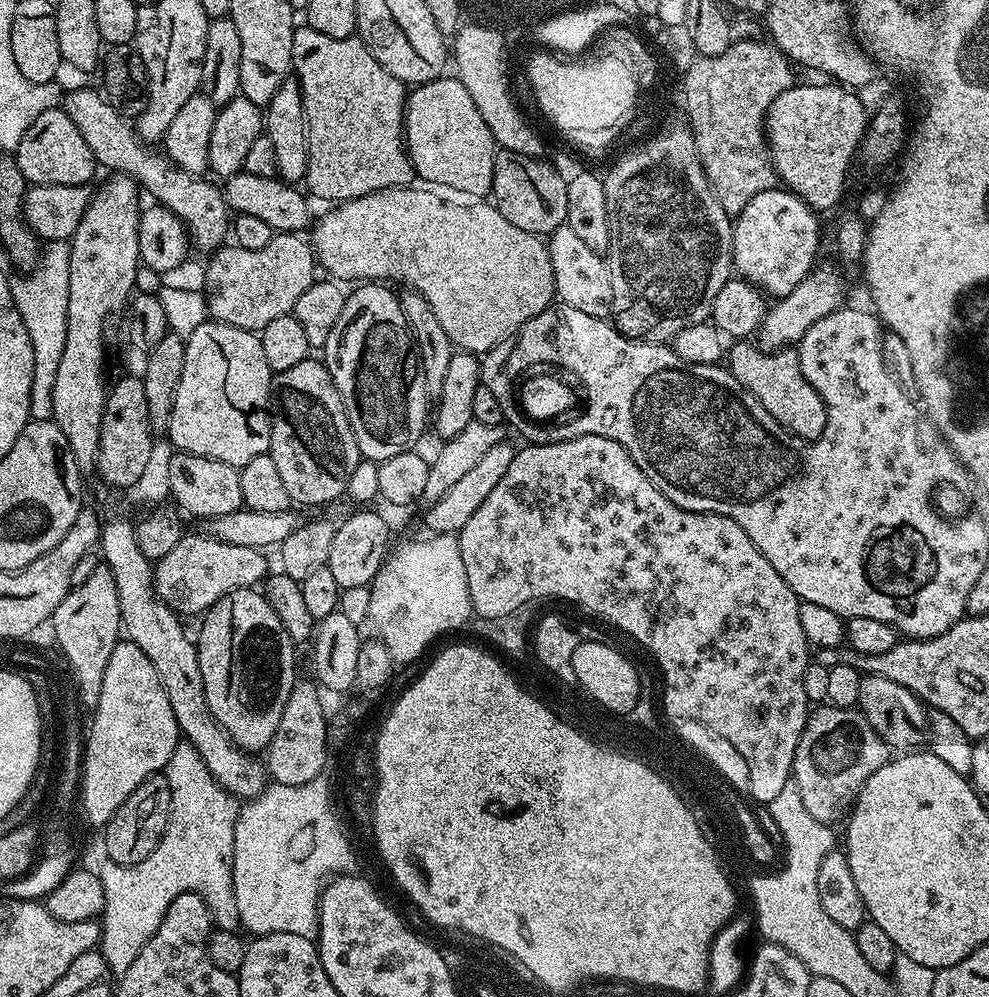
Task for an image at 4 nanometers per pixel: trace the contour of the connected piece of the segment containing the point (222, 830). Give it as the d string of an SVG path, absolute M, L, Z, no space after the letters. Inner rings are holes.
M187 742L176 745L162 774L168 780L172 801L168 825L154 854L137 864L104 862L98 868L106 894L98 951L116 978L130 968L142 946L150 942L178 894L193 892L202 897L219 931L236 932L241 927L232 885L234 826L241 810L237 797L216 781L202 762L202 754Z

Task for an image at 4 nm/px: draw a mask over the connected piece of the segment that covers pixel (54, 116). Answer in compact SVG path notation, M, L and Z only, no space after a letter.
M63 107L51 108L46 110L46 114L38 114L38 118L30 122L30 130L22 134L22 142L18 142L14 155L18 162L18 170L22 170L29 185L87 185L88 179L98 172L94 154L90 146L86 146L86 138L82 138L78 126L70 122L70 116L64 112Z

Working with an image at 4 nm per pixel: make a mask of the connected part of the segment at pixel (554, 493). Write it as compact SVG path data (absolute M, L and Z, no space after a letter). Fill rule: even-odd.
M576 437L552 445L528 444L517 451L510 462L510 470L500 479L498 486L474 510L470 522L462 526L458 534L462 566L466 566L466 586L470 590L472 611L482 619L503 618L514 614L520 604L528 604L532 600L548 600L553 596L556 600L569 600L588 612L593 612L600 620L613 624L620 632L633 636L650 655L656 659L660 672L664 675L664 712L673 721L693 720L701 723L715 736L721 736L730 742L749 767L749 788L747 795L753 796L760 806L767 806L778 798L779 792L792 780L792 763L798 750L798 738L802 738L802 730L810 715L810 703L803 689L803 675L810 663L810 645L806 634L802 634L802 621L798 619L801 601L782 582L782 574L766 562L766 558L750 542L746 530L738 526L729 516L719 516L713 512L691 512L666 498L646 474L638 468L634 459L622 445L604 437Z

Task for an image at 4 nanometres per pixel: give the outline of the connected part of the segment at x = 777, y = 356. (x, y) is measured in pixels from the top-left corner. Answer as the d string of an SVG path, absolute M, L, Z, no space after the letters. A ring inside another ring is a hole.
M736 342L727 349L726 368L732 377L742 385L779 424L789 430L812 428L812 436L823 434L827 422L828 404L824 402L799 366L799 354L795 347L780 348L776 352L765 352L752 342Z

